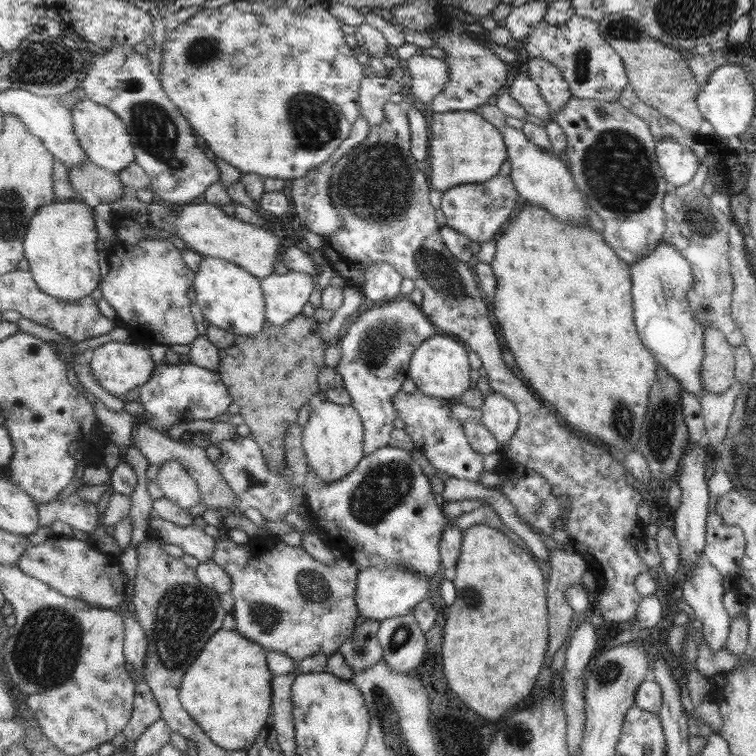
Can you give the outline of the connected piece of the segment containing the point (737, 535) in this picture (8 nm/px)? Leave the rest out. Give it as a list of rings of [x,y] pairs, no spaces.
[[[711,511],[706,516],[704,535],[703,558],[707,559],[720,575],[732,577],[744,554],[744,536],[741,528],[734,524],[723,524],[721,516]]]

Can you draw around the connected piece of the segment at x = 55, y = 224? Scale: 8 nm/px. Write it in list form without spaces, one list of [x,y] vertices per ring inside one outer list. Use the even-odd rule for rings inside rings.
[[[57,200],[39,209],[28,228],[24,251],[40,290],[61,300],[83,300],[93,294],[102,280],[98,240],[93,206],[89,206],[84,200]]]

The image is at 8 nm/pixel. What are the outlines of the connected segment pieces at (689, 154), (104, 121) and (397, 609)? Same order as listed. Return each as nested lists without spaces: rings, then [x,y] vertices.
[[[657,141],[654,143],[654,153],[661,174],[669,186],[684,185],[696,173],[698,162],[693,152],[677,141]]]
[[[83,98],[74,105],[72,117],[75,134],[78,136],[88,158],[95,164],[118,173],[132,162],[136,162],[132,133],[128,131],[128,125],[120,116],[117,116],[116,112],[113,112],[113,109],[107,108],[104,104],[99,104],[97,101]]]
[[[381,564],[380,566],[365,567],[358,574],[357,608],[365,619],[372,618],[379,622],[411,614],[422,600],[429,598],[429,590],[433,585],[431,581],[431,578],[424,578],[422,574],[408,568],[406,564]]]

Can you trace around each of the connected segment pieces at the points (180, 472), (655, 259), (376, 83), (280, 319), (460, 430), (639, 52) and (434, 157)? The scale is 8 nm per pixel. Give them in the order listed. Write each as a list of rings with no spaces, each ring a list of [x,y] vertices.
[[[165,461],[160,465],[156,480],[164,496],[175,504],[186,509],[201,504],[202,495],[199,492],[199,483],[189,474],[181,461]]]
[[[660,240],[657,246],[648,254],[640,256],[629,266],[631,281],[632,315],[637,336],[649,354],[654,356],[657,364],[661,365],[681,388],[687,389],[695,398],[703,393],[700,381],[700,368],[703,358],[702,328],[690,315],[686,292],[692,287],[692,272],[689,262],[683,258],[670,244]]]
[[[366,73],[360,87],[360,116],[365,117],[371,127],[381,124],[386,117],[386,104],[401,90],[401,82]]]
[[[301,271],[272,274],[264,278],[262,287],[268,322],[277,326],[291,322],[303,312],[303,306],[309,302],[316,286],[316,278]]]
[[[417,389],[414,393],[401,391],[394,398],[394,405],[399,412],[399,419],[405,423],[404,430],[413,441],[414,449],[423,453],[437,472],[445,473],[449,478],[454,477],[479,484],[479,478],[485,472],[481,464],[483,457],[477,455],[473,451],[473,446],[469,445],[465,424],[451,418],[449,399],[447,401],[447,399],[427,396]]]
[[[607,13],[597,28],[601,38],[620,56],[629,87],[636,97],[687,132],[697,134],[703,120],[695,102],[698,85],[680,49],[651,38],[635,21],[619,14]]]
[[[473,111],[434,112],[430,125],[429,148],[427,165],[429,175],[433,188],[442,193],[460,184],[484,183],[486,180],[491,179],[492,176],[497,175],[499,166],[508,158],[507,146],[503,141],[503,133]]]

